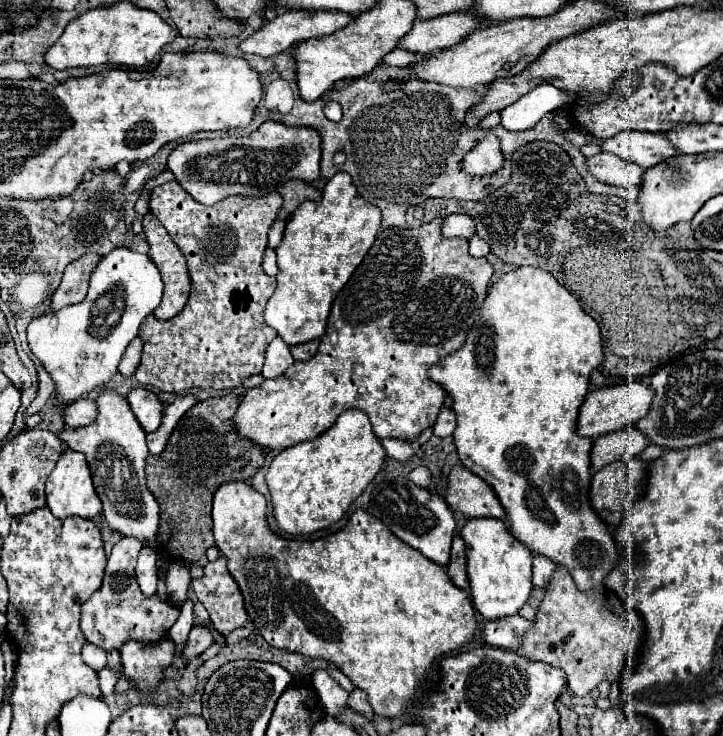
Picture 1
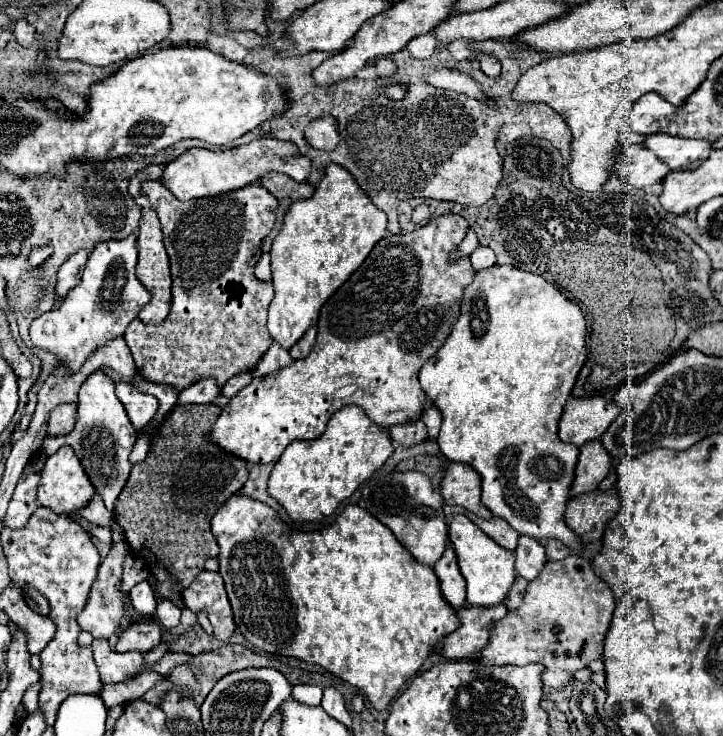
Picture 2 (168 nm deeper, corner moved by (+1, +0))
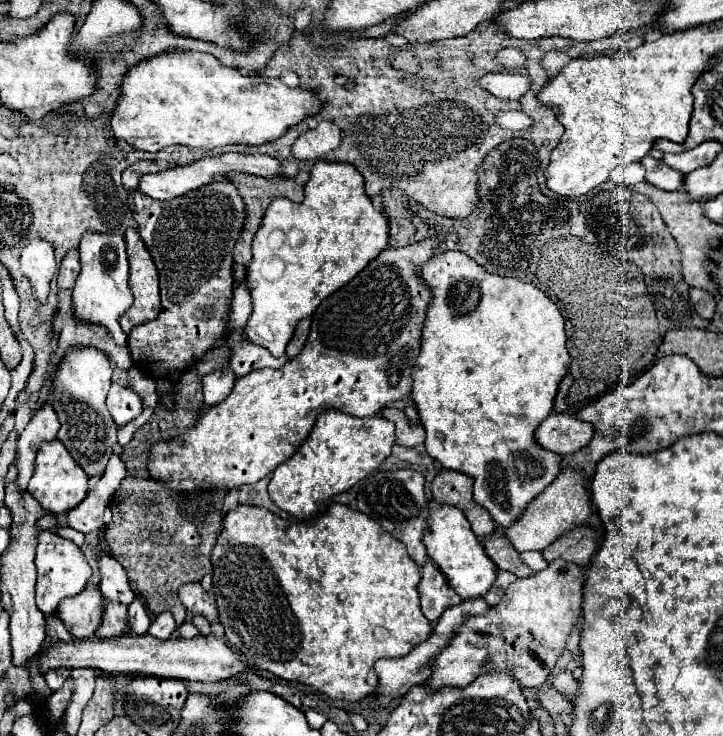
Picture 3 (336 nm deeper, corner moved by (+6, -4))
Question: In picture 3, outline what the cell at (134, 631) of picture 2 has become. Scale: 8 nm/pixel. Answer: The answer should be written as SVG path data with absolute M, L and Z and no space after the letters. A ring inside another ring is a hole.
M106 601L104 619L100 629L96 631L96 639L114 639L128 635L128 609L122 603Z

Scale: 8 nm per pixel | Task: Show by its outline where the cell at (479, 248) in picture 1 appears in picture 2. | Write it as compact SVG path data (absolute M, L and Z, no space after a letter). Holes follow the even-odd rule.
M479 247L473 255L471 255L471 265L473 269L487 269L487 267L493 267L495 265L495 253L489 249L489 247Z

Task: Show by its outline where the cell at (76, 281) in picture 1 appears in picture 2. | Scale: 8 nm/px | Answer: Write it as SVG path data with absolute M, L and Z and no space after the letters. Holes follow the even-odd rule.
M77 251L59 267L59 275L57 275L57 295L59 297L65 297L79 283L87 257L89 257L87 251Z

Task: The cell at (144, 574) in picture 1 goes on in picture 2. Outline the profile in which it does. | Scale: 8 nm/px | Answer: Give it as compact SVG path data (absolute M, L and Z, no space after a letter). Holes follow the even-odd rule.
M147 581L135 585L131 591L129 591L129 597L131 597L131 605L137 613L141 615L147 615L147 617L153 617L155 615L155 607L157 607L157 599L155 599L155 593L151 589L151 585Z

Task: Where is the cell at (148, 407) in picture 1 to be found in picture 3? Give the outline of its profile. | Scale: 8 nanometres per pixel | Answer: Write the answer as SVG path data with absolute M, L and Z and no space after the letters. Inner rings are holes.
M112 383L106 403L118 427L124 427L132 419L136 419L144 409L142 399L130 387L122 387L118 383Z

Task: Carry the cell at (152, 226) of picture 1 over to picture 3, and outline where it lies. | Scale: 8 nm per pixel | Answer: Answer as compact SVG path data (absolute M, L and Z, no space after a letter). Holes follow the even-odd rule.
M128 229L124 239L128 247L128 259L130 259L130 289L134 293L134 303L124 313L124 317L120 317L120 325L126 333L130 333L132 327L158 317L160 291L158 291L156 265L138 229Z

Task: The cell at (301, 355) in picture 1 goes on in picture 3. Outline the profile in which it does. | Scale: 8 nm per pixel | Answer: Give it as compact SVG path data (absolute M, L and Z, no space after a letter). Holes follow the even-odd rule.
M302 319L302 321L298 323L298 327L296 327L296 331L294 331L292 339L290 339L290 343L288 343L288 349L286 349L288 359L294 359L294 357L300 355L304 343L306 343L306 339L308 339L308 329L310 329L310 319Z

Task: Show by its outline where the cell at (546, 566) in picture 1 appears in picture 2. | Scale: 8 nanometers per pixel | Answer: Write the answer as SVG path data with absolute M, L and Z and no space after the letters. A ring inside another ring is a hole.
M519 537L519 547L515 551L517 575L531 581L539 575L545 563L547 563L547 557L541 541L533 541L533 537Z

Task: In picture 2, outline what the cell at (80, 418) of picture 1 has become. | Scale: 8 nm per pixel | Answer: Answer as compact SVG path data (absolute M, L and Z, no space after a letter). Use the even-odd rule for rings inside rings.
M67 403L67 405L57 405L47 421L47 437L59 437L59 435L67 435L73 425L75 425L75 403Z

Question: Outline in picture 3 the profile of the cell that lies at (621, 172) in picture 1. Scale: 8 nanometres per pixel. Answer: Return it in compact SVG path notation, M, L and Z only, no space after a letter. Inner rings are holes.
M646 157L642 159L644 167L646 167L646 183L656 185L664 191L678 191L682 189L682 181L684 175L676 173L674 169L670 169L664 161L658 161L654 157Z

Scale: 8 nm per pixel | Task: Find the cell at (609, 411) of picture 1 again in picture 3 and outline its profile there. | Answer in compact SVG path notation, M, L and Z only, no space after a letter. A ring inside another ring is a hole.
M552 413L536 429L536 441L558 455L574 455L592 441L594 425L578 419L574 413Z

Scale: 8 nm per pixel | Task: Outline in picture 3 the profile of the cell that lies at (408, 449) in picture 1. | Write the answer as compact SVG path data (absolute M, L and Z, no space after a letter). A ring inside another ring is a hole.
M384 409L382 417L386 417L388 421L392 421L396 425L396 443L404 445L404 447L418 447L424 445L426 433L422 425L414 425L404 411L400 409Z

